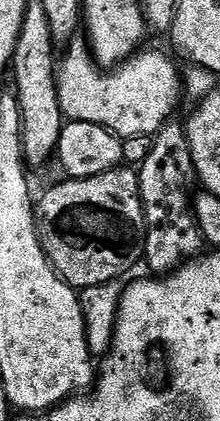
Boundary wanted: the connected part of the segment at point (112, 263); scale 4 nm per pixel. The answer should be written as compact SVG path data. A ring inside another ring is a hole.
M117 169L115 171L107 171L106 173L98 173L98 177L86 177L85 179L70 179L65 178L64 183L60 183L57 187L52 187L44 196L39 196L38 202L35 204L34 210L36 213L36 232L40 234L40 244L46 253L49 263L57 275L69 283L71 287L83 289L86 287L102 287L111 284L112 279L116 279L119 275L124 275L136 262L141 262L144 259L144 202L140 196L140 177L135 170L132 169Z

